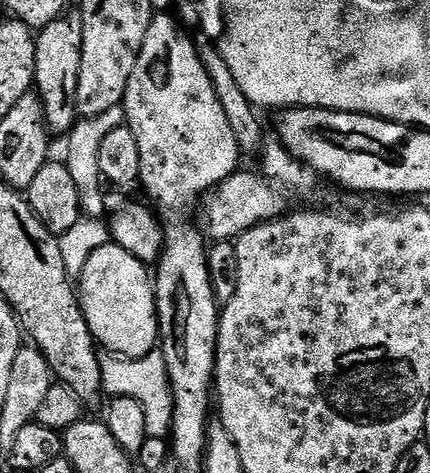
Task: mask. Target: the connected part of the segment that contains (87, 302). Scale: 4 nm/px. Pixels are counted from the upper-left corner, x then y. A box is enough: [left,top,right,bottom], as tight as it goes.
[79,243,159,359]

